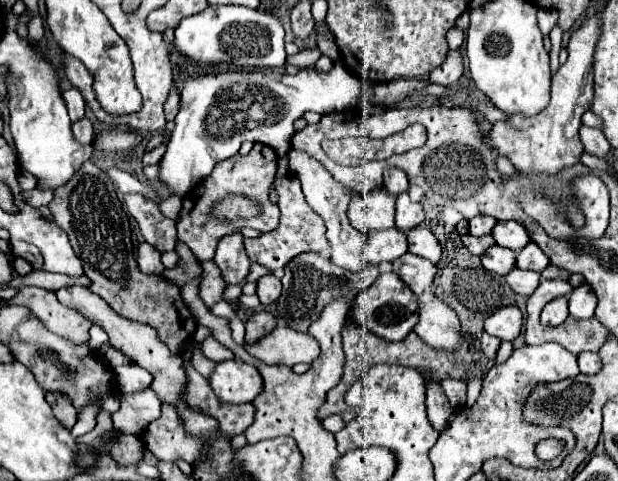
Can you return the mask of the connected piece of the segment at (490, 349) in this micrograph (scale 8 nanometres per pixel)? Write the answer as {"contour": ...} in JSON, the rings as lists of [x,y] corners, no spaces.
{"contour":[[[482,333],[482,351],[486,353],[486,357],[488,359],[494,359],[496,357],[496,351],[498,351],[498,345],[500,345],[500,341],[498,341],[498,337],[490,337],[488,333]]]}

